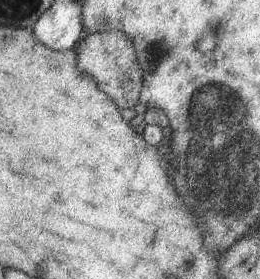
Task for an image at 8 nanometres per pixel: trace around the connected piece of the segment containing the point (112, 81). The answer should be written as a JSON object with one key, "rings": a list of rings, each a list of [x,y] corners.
{"rings":[[[110,30],[100,33],[86,32],[75,47],[77,52],[77,66],[81,72],[87,72],[99,85],[99,88],[115,100],[119,108],[133,108],[139,102],[143,70],[137,62],[137,53],[133,41],[119,32]]]}

